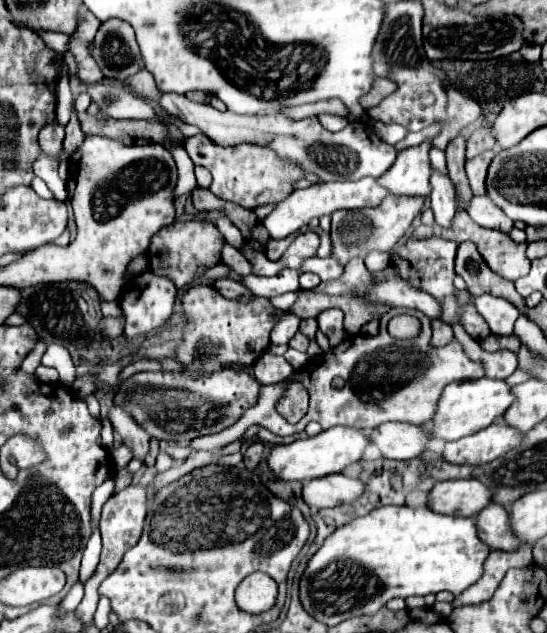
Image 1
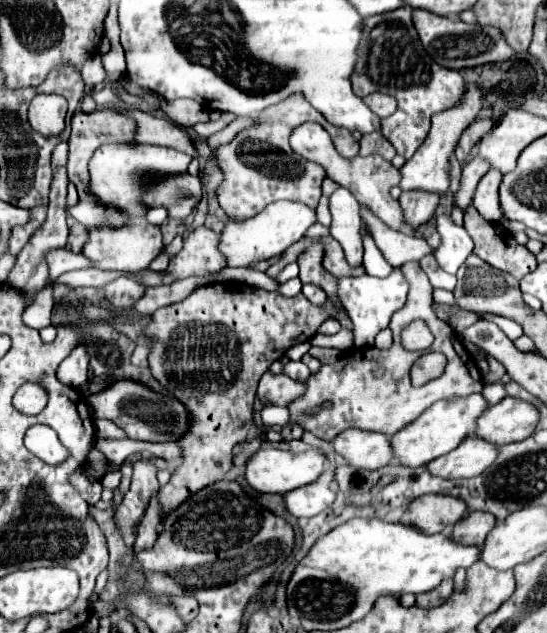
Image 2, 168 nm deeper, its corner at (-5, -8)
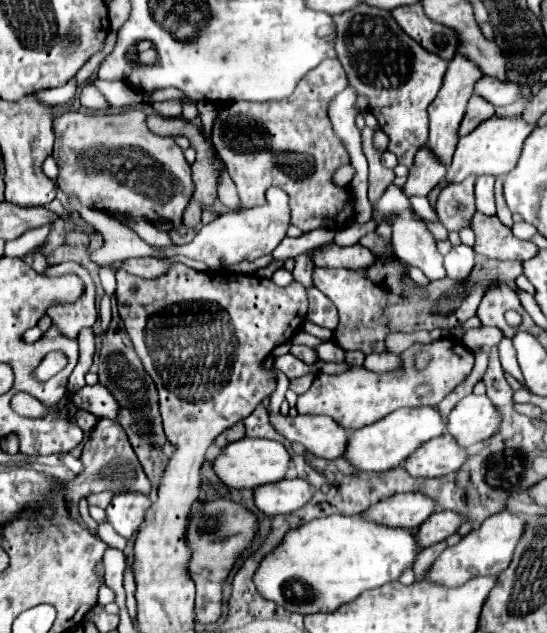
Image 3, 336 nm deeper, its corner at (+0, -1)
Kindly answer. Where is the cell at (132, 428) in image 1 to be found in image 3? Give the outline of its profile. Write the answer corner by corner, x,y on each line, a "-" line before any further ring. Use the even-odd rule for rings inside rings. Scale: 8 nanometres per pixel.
126,492
126,494
116,494
108,504
106,512
114,530
126,540
130,540
138,532
148,508
150,508
148,496

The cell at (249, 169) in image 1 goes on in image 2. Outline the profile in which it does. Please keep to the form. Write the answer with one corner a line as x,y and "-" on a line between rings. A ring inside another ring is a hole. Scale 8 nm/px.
293,95
289,99
285,99
283,103
275,105
275,107
269,107
265,109
261,115
259,115
259,125
257,127
251,127
251,131
245,131
245,133
239,133
231,143
227,145
221,145
213,151
213,159
217,161
221,173
223,173
223,183
219,183
217,187
217,199
219,199
219,205
221,209
227,213
227,215
235,215
239,219
249,219
249,217
255,217
257,213
261,213
269,203
273,201
279,201
279,199
287,199
287,201
301,201
301,203
307,203
311,207
317,207
319,203
319,191
321,191
321,181
325,179
325,171
321,165
317,163
309,163
307,159
301,159
297,157
291,147
289,147
289,133
293,127
305,123
305,121
315,121
315,123
321,123
325,127
325,131
333,137
337,149
341,155
345,157
353,157
355,153
359,153
359,143
351,137
351,133
343,127
335,127
331,125
319,111
315,111
301,95

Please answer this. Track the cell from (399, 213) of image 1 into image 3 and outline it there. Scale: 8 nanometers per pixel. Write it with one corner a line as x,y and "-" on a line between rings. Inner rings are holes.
424,144
408,172
408,182
404,184
406,196
426,196
440,180
446,176
446,166
434,156
434,152

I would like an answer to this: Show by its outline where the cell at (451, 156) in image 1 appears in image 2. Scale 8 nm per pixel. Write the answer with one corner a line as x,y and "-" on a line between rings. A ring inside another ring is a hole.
481,119
481,121
473,121
473,123
463,131
463,135
461,135
461,139
459,139
457,147
455,147
455,155
457,155
457,159
459,159
461,163
467,161
467,157
469,157
469,153
473,151
475,143
477,143
487,131
491,131
491,127
493,127
493,119

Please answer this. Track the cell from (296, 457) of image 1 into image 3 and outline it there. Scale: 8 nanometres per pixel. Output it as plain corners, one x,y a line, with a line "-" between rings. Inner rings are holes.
240,438
222,448
220,456
212,462
212,470
222,480
222,484
226,484
228,488
242,490
282,480
288,464
290,464
290,454
284,448
284,444
264,438

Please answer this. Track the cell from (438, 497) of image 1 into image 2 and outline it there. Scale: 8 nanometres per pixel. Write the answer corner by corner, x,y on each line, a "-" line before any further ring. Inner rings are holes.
429,493
411,503
411,511
401,517
401,523
415,523
421,531
443,533
453,529
457,521
469,515
467,503
461,497
447,493

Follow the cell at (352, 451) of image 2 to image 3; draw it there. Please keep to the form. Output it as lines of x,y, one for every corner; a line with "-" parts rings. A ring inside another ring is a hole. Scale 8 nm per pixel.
279,370
276,372
276,388
274,394
272,394
272,400
270,400
268,416
270,416
270,424
274,426
274,430
278,434
282,434
286,440
290,442
298,442
302,444
310,454
318,456
318,458
324,458
324,460
336,460
342,456
342,448
346,446
346,430
338,424
334,424
334,420
330,420
328,416
284,416
280,414
280,406
285,399
286,391
288,390
289,380
286,375

